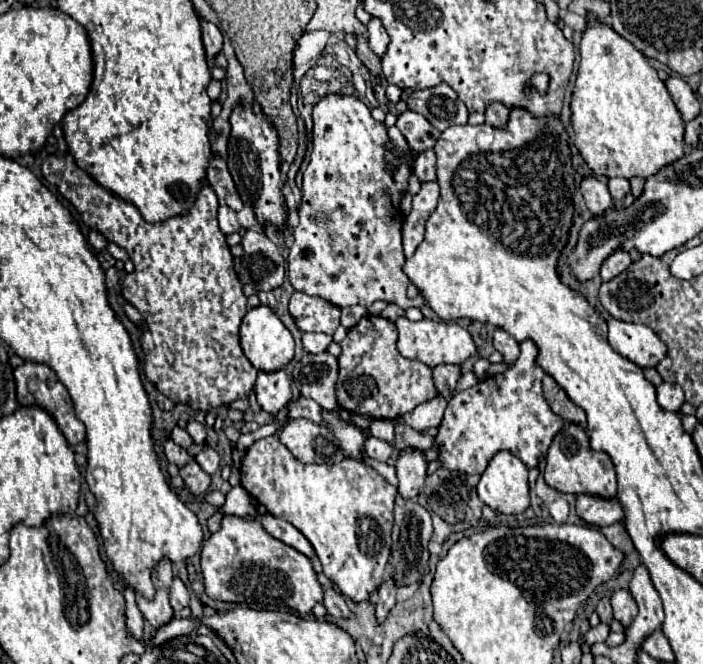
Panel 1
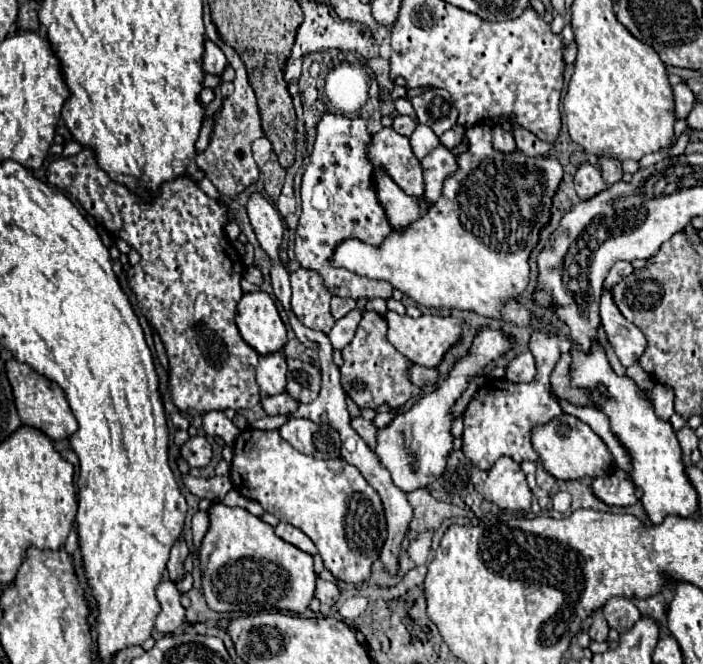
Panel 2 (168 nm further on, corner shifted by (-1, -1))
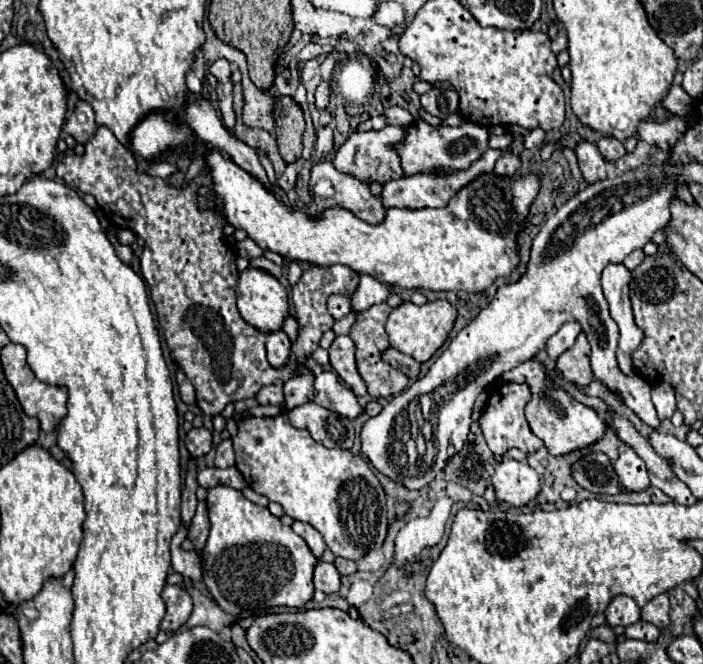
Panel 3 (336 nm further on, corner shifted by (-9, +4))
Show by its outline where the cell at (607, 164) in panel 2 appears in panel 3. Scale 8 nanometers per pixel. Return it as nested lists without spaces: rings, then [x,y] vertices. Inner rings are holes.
[[[603,136],[597,142],[597,148],[599,148],[599,152],[603,154],[605,160],[617,160],[617,158],[621,158],[625,154],[623,142],[619,142],[617,138],[611,138],[611,136]]]

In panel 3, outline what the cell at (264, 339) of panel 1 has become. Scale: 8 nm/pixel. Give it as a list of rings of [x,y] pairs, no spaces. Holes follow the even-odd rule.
[[[249,266],[239,272],[235,294],[245,322],[257,326],[261,332],[281,330],[283,320],[289,316],[289,302],[285,288],[275,276]]]

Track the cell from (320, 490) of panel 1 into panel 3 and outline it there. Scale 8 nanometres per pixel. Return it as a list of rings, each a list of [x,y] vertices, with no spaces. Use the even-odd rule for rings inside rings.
[[[279,414],[273,418],[257,418],[247,416],[237,420],[237,436],[233,438],[233,448],[237,454],[237,470],[243,474],[245,482],[259,494],[267,496],[271,502],[283,506],[285,514],[311,524],[321,532],[327,548],[333,550],[335,556],[343,556],[349,560],[359,560],[371,548],[381,548],[387,526],[389,526],[389,510],[387,496],[371,470],[371,466],[361,458],[341,448],[325,448],[315,442],[309,430],[293,428],[287,414]]]

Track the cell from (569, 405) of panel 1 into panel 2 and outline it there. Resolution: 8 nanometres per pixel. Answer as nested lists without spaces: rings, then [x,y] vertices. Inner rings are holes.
[[[561,355],[555,369],[551,371],[551,389],[559,401],[567,401],[567,403],[577,405],[577,407],[585,407],[589,403],[589,397],[585,395],[585,391],[571,387],[569,355]]]

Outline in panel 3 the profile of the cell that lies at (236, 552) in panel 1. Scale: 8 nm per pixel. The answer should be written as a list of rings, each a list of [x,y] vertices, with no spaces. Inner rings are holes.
[[[231,486],[207,490],[207,512],[211,530],[201,550],[203,582],[215,602],[233,616],[257,608],[289,606],[301,608],[313,598],[313,558],[303,538],[283,526],[267,508],[253,504]]]

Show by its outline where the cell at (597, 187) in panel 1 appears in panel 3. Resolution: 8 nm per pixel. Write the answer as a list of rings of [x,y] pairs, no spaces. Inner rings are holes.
[[[581,140],[577,146],[575,146],[575,154],[577,154],[577,160],[579,160],[579,168],[583,172],[583,178],[587,184],[593,184],[593,182],[599,182],[605,178],[605,158],[599,154],[597,146],[587,142],[587,140]]]

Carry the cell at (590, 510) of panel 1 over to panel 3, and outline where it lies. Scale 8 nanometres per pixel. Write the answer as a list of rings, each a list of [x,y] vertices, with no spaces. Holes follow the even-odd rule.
[[[627,446],[627,450],[619,454],[615,462],[615,470],[619,474],[619,482],[623,484],[623,488],[631,492],[643,492],[649,488],[649,474],[645,462],[643,458],[637,456],[633,448]]]

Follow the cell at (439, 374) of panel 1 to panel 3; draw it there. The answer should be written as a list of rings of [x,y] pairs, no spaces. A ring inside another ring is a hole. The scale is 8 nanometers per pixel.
[[[387,348],[383,354],[381,354],[381,358],[387,362],[387,364],[391,364],[393,368],[397,368],[397,370],[401,370],[407,378],[411,378],[411,380],[415,380],[417,376],[419,376],[419,362],[415,362],[411,356],[407,356],[407,354],[401,354],[399,350],[395,350],[395,348]]]

